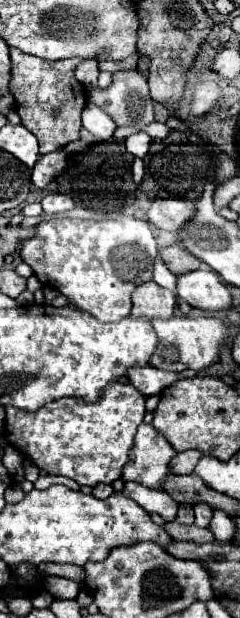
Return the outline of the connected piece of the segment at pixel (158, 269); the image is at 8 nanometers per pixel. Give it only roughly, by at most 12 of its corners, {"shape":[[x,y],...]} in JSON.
{"shape":[[155,259],[153,281],[173,291],[177,277]]}

